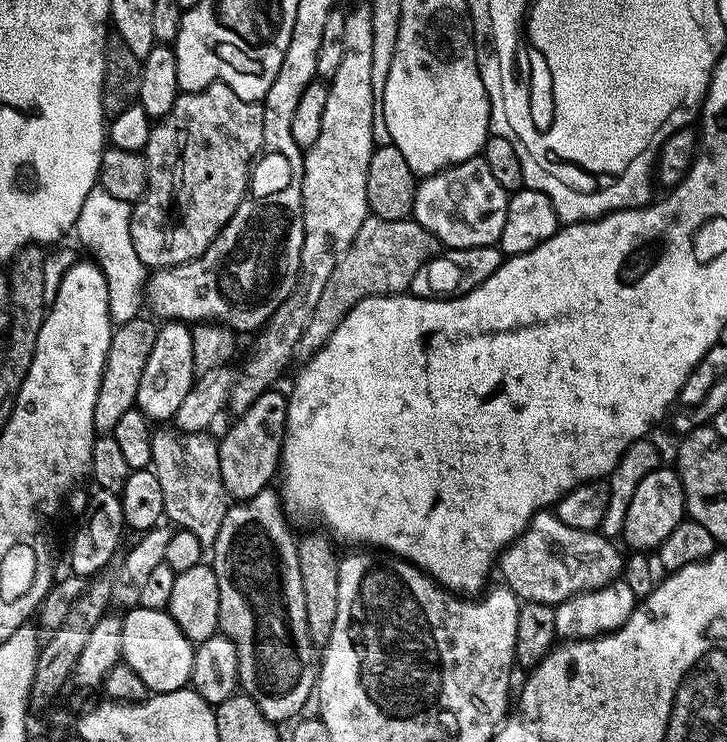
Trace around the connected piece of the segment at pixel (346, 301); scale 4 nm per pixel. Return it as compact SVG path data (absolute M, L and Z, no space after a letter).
M368 215L362 222L362 230L354 234L354 242L350 242L350 250L346 250L346 254L338 258L338 266L334 266L330 279L326 281L326 287L322 289L322 298L318 298L318 306L314 306L314 314L310 314L310 322L306 322L306 330L296 347L297 353L304 358L313 356L328 341L330 334L338 330L342 318L346 318L346 314L359 300L371 296L395 296L407 293L412 287L414 274L431 256L437 255L437 252L438 242L434 234L427 232L417 220L407 218L400 221L384 221L376 215Z

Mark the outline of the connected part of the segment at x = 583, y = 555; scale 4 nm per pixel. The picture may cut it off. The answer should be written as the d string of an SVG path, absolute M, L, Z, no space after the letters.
M555 511L536 512L525 532L501 552L498 572L504 575L503 583L506 587L515 596L519 596L521 601L542 602L555 606L566 602L566 598L574 598L583 592L598 590L611 580L621 579L626 556L612 544L615 543L599 531L587 532L586 530L574 530L574 526L566 526L566 522L556 517Z

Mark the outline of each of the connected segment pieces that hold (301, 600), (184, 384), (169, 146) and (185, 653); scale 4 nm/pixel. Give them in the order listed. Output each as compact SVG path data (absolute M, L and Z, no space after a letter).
M269 486L254 494L254 498L229 507L226 518L222 518L222 530L218 530L218 538L210 549L214 578L218 578L219 631L228 636L238 650L238 674L243 695L251 698L258 710L273 722L291 721L303 713L300 711L304 703L313 699L318 675L318 648L312 643L310 626L306 622L306 593L302 590L297 537L292 536L288 523L290 520L279 491Z
M184 322L165 323L156 333L154 350L150 350L146 370L142 370L136 407L148 417L149 421L171 421L178 406L182 406L182 401L186 399L186 394L190 394L190 386L196 381L197 375L191 327Z
M211 84L197 92L181 92L170 114L153 123L152 133L143 150L148 167L148 188L131 205L130 234L134 250L148 270L173 268L198 258L214 242L216 235L230 222L234 210L248 194L252 165L260 155L263 103L243 100L225 84Z
M134 607L123 613L122 660L146 682L149 693L173 692L189 687L194 666L195 647L191 640L178 630L178 622L167 610L150 610Z

